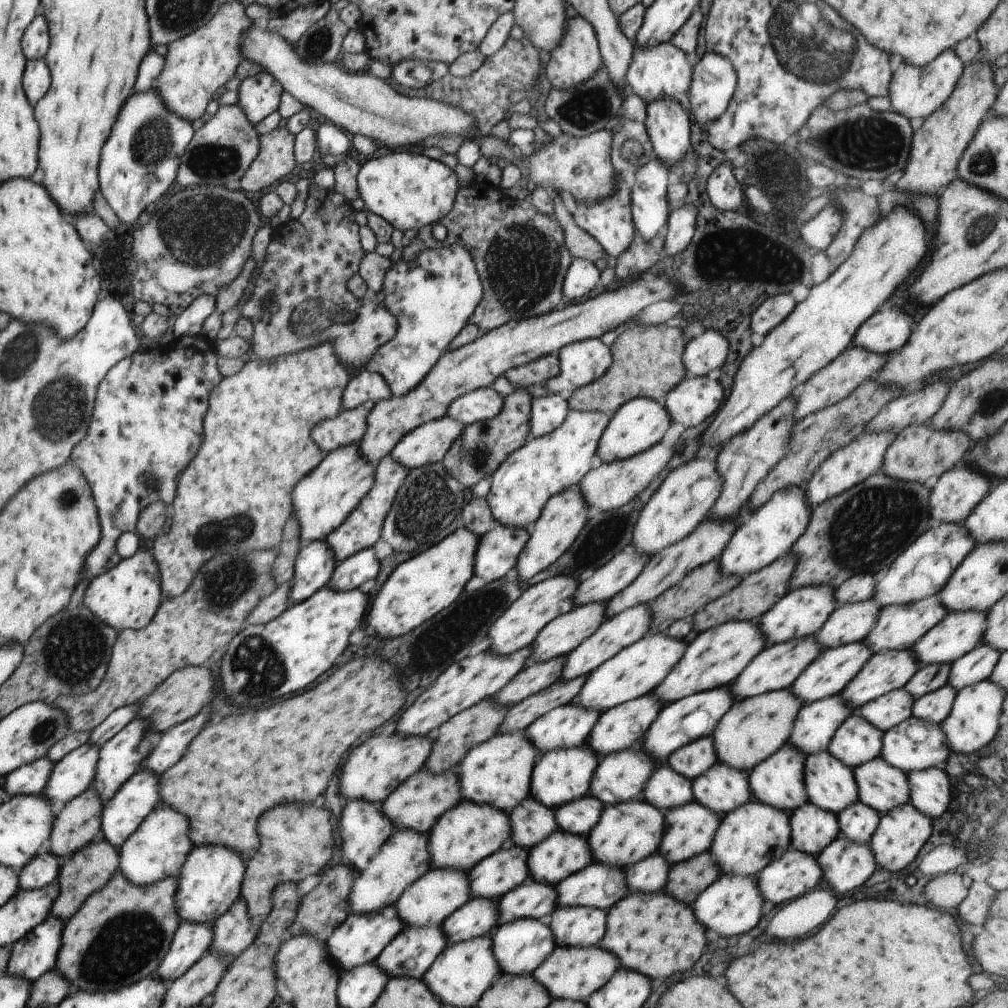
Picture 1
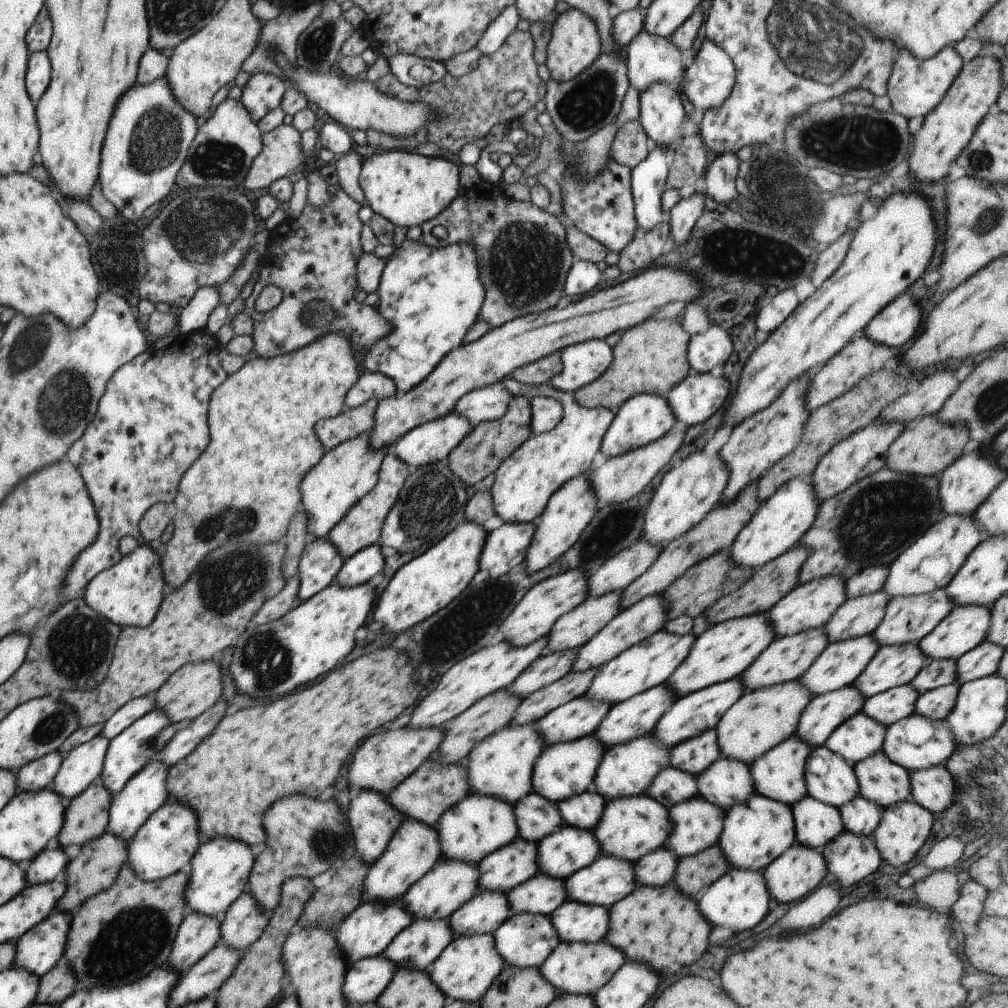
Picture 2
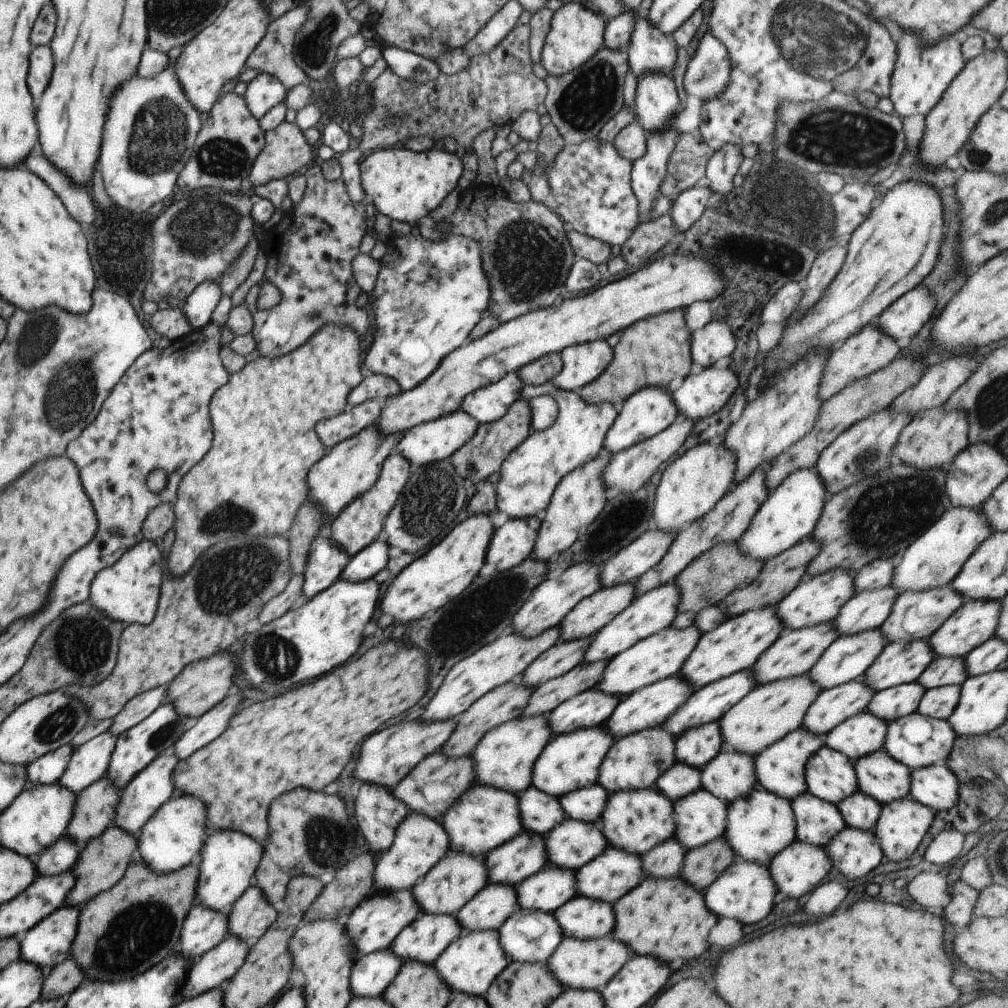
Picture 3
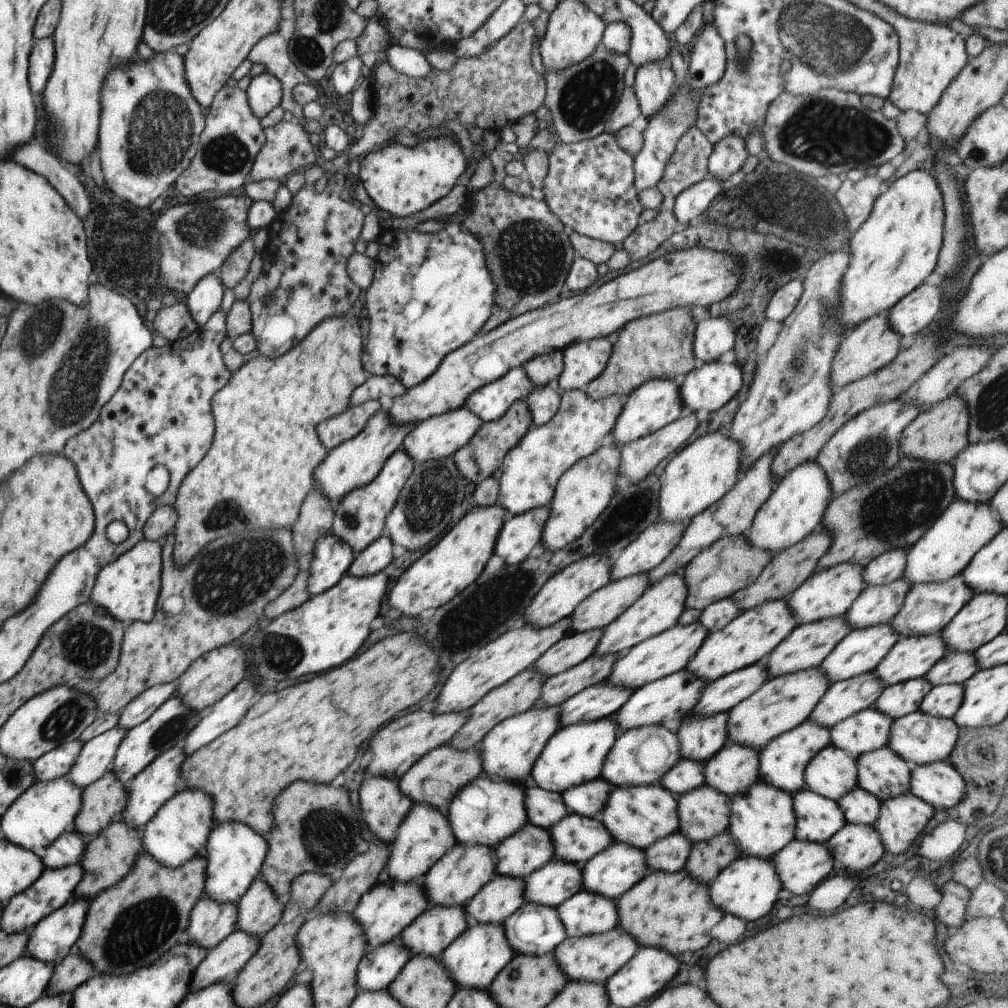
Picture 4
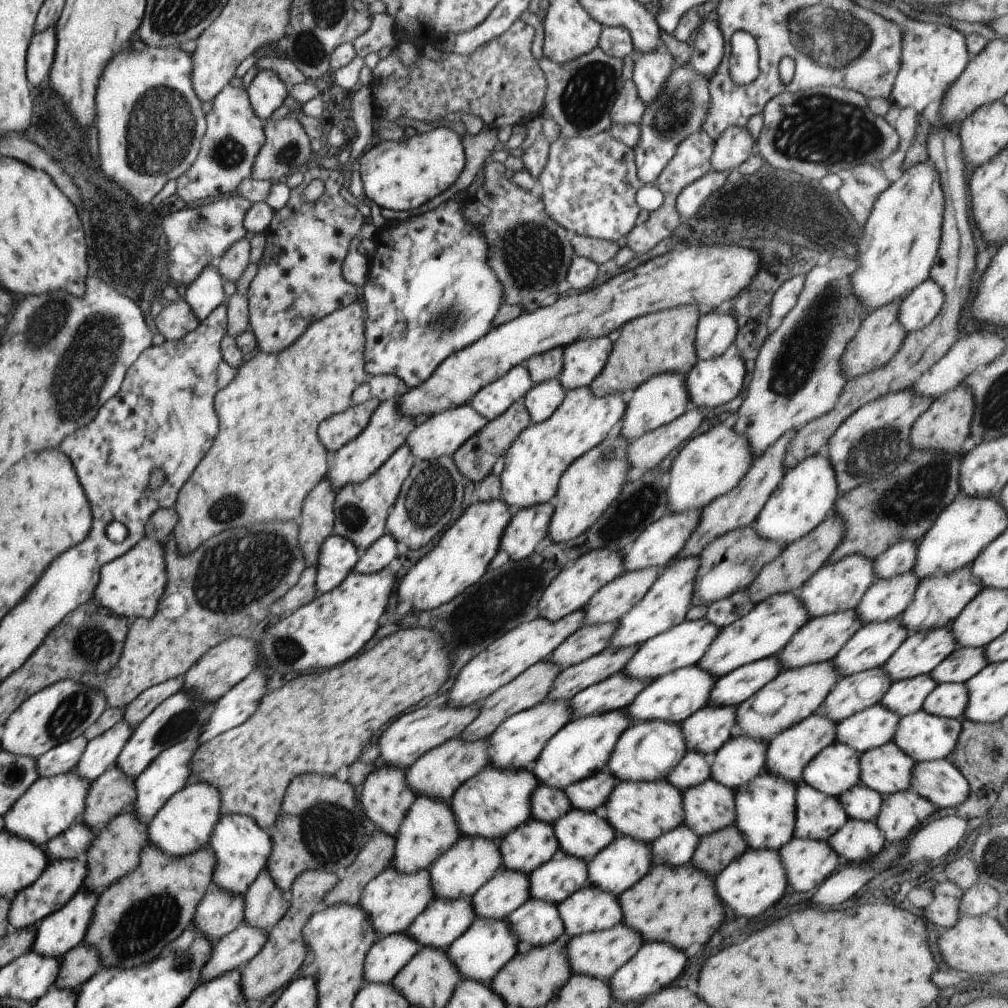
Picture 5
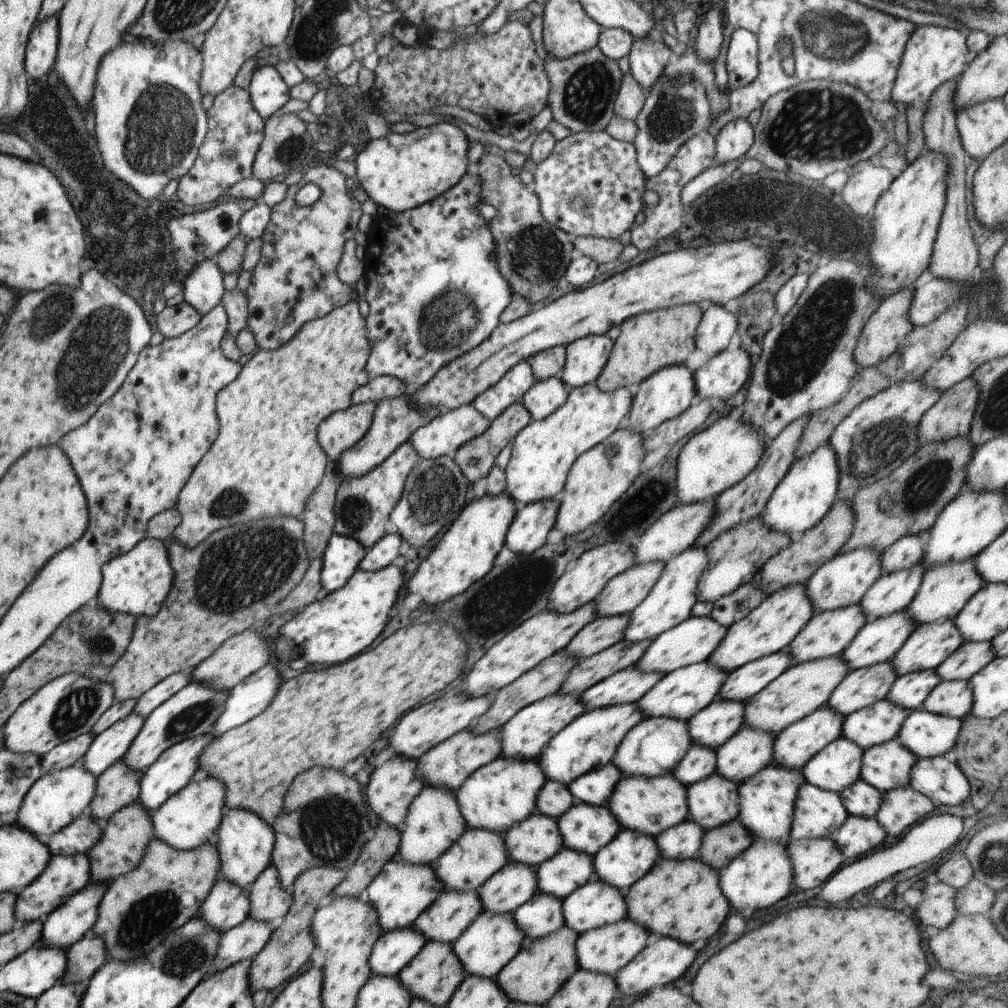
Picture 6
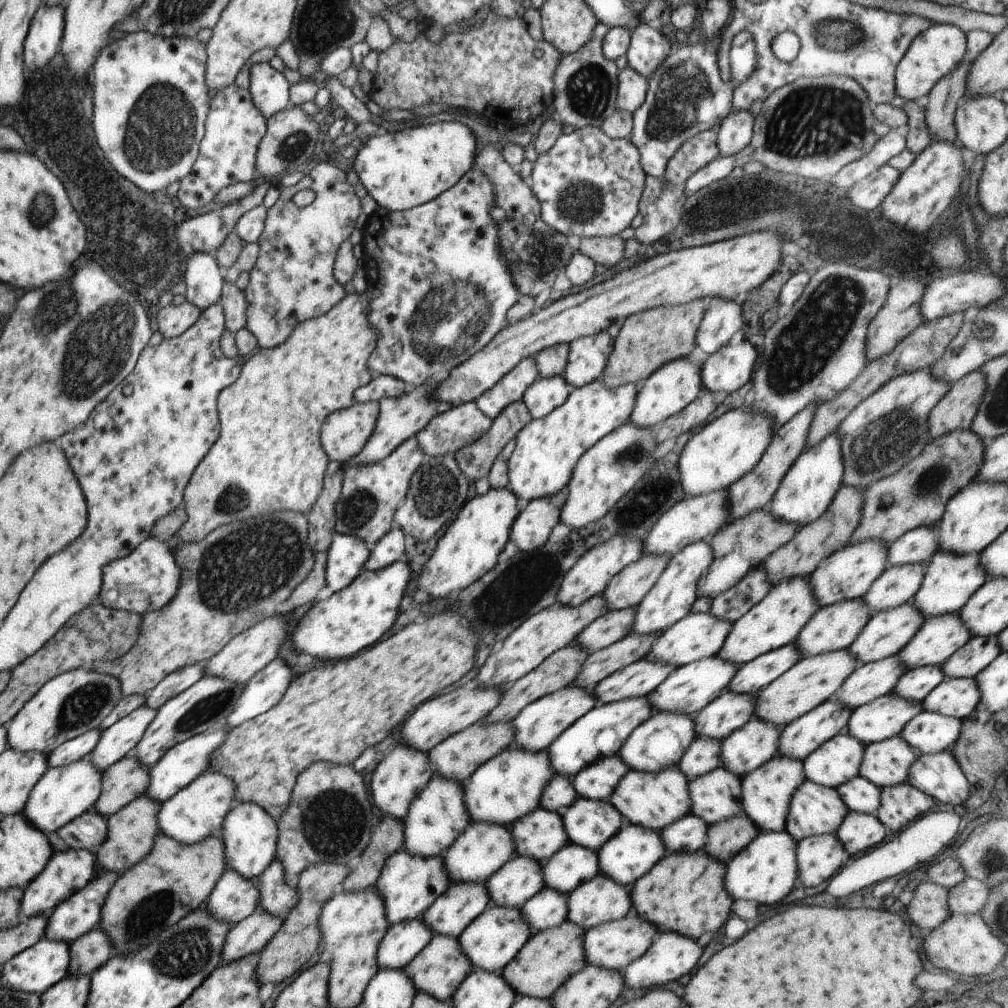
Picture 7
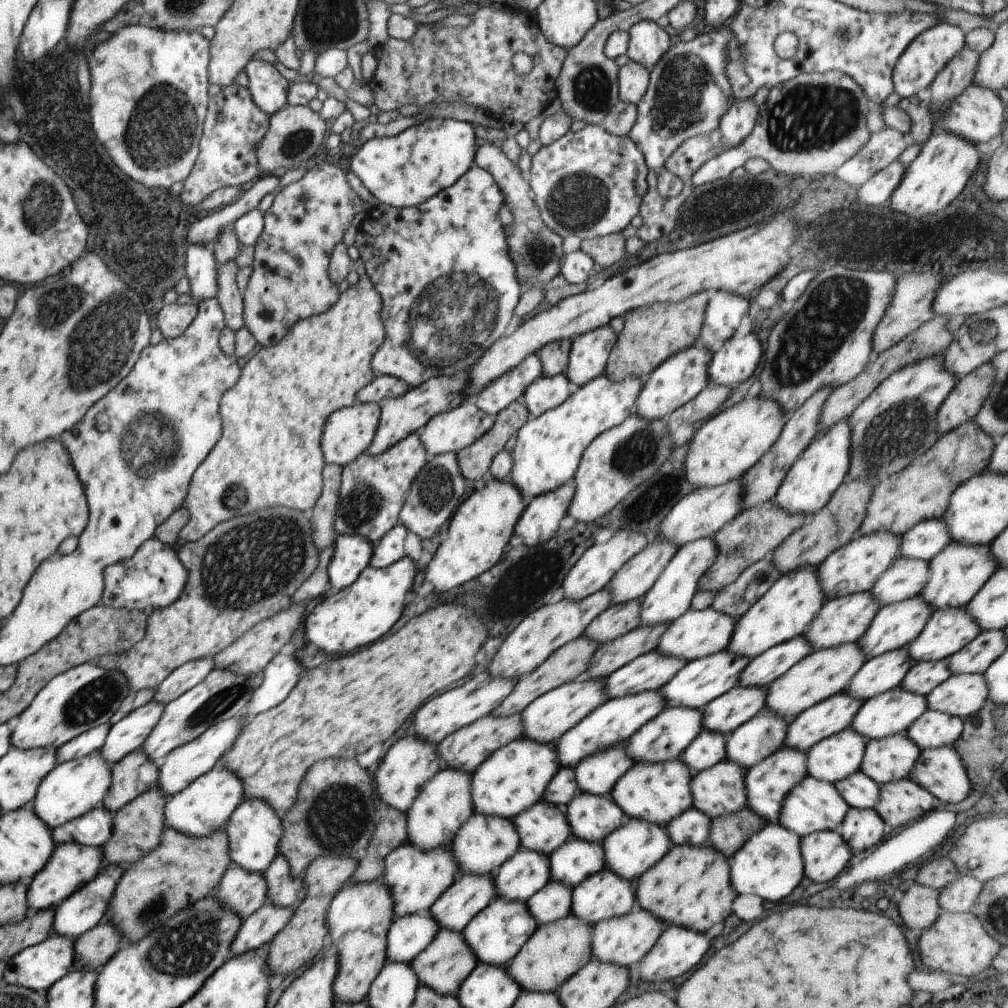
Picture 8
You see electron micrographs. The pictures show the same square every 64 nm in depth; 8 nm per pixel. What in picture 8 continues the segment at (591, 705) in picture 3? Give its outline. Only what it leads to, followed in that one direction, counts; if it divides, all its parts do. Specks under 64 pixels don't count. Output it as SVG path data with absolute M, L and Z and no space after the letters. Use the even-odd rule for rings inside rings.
M655 650L644 654L605 679L605 698L610 700L628 694L658 691L686 664L678 658L658 655Z

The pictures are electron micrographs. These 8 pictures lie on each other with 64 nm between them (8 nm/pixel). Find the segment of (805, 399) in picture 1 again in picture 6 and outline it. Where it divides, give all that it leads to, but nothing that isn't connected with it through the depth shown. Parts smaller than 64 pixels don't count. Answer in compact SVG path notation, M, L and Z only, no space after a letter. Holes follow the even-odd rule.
M914 287L904 288L904 290L898 290L896 294L885 298L878 306L878 310L866 322L862 334L856 342L856 348L854 348L854 360L856 360L860 369L876 366L878 362L889 358L914 328L914 324L908 318L908 310L910 310L910 304L912 304L912 298L914 298L914 289Z

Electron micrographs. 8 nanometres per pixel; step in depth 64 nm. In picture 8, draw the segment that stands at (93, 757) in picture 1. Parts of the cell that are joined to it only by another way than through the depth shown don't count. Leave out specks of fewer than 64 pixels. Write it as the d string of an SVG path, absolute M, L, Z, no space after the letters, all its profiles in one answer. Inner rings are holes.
M152 700L112 725L104 745L98 751L103 760L114 765L129 753L140 750L160 721L164 709L165 705Z

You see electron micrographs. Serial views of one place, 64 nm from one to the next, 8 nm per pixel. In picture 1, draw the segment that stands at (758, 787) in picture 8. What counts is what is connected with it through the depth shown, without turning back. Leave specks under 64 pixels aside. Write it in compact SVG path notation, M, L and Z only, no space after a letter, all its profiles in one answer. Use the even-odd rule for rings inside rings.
M752 799L726 813L722 818L722 824L716 830L716 836L709 848L722 875L740 874L755 877L772 860L780 858L792 848L791 816L788 812Z

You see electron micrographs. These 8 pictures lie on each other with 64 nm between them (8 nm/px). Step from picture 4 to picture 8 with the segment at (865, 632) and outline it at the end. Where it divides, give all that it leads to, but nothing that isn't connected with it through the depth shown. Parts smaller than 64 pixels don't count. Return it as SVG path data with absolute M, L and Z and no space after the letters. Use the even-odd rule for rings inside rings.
M919 594L906 601L881 607L874 616L869 630L857 641L857 646L868 660L906 648L922 633L933 612Z

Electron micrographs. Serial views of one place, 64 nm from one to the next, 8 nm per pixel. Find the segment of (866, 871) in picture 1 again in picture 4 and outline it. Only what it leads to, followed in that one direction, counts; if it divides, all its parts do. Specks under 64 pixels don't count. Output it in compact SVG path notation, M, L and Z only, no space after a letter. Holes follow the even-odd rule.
M847 822L824 843L832 852L834 860L849 874L862 875L870 866L874 866L882 856L885 848L875 826L852 824Z

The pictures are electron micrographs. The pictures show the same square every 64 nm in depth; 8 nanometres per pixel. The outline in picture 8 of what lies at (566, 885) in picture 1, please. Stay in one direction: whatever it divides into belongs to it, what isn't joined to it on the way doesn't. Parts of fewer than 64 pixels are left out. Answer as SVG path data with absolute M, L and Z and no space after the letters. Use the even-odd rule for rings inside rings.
M626 819L626 822L618 830L614 830L601 844L605 868L623 880L630 881L642 876L648 868L652 869L670 850L670 840L664 832L665 828L652 826L648 822L637 819Z

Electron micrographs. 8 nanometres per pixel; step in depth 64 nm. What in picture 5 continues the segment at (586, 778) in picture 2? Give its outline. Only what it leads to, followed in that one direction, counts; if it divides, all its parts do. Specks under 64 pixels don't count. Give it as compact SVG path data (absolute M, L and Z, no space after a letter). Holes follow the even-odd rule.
M626 708L610 710L604 714L596 714L596 716L572 719L550 738L532 765L531 768L540 782L539 785L548 784L548 786L565 790L570 784L600 772L607 766L618 739L632 724L633 721L626 714Z

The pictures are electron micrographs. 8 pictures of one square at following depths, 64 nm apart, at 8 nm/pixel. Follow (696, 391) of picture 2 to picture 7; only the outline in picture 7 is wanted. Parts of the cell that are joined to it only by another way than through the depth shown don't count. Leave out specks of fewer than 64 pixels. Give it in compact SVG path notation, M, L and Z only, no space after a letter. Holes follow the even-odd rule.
M744 339L734 346L722 346L701 365L703 388L724 394L742 388L752 378L757 359L756 346L750 340Z

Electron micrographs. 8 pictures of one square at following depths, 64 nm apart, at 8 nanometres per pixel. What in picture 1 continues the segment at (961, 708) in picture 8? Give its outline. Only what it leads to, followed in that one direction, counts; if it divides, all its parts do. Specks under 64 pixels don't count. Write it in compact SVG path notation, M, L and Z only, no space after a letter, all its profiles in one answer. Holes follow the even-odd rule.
M950 684L924 694L913 702L913 716L930 720L940 726L941 722L950 714L956 695L956 688L952 688Z

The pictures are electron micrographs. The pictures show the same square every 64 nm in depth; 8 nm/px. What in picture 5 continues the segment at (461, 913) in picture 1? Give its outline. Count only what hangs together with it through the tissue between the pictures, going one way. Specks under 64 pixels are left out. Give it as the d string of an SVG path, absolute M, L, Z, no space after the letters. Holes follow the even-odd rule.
M500 868L470 897L475 916L503 920L530 898L530 876Z

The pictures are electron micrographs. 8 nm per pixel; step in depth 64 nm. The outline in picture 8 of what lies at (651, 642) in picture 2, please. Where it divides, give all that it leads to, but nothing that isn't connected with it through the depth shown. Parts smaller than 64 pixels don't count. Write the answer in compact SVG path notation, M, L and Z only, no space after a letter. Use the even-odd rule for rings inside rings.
M711 607L702 611L690 608L681 618L669 624L667 630L659 639L655 649L658 655L678 658L690 663L726 650L735 630L736 619L725 613L713 610Z

